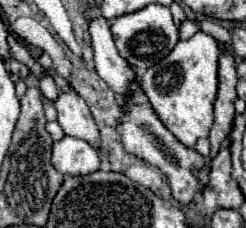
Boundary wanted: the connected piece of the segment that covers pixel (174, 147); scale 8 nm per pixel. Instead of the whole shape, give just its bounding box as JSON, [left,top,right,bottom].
[120,81,204,203]

